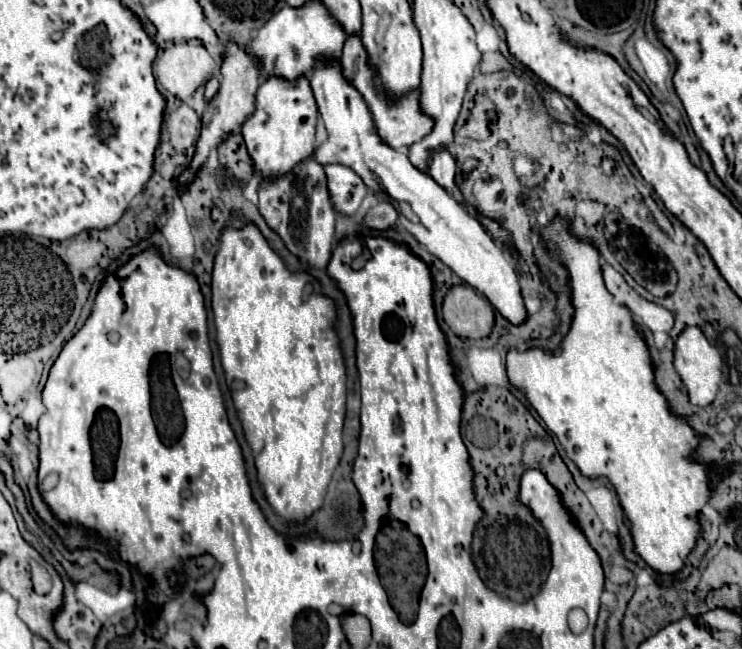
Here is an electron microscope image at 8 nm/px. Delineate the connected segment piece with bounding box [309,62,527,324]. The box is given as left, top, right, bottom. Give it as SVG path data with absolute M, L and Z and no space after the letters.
M325 62L323 66L315 68L309 82L315 94L319 114L329 132L329 138L315 150L315 160L319 164L337 162L349 166L363 178L371 192L379 192L395 208L399 208L399 202L411 204L417 222L407 220L403 214L399 222L457 276L461 276L475 290L483 292L509 322L523 322L527 318L527 310L519 292L517 270L513 262L505 258L505 254L495 244L491 234L483 228L483 224L475 216L471 216L453 194L441 188L431 176L419 172L405 154L389 148L379 140L367 104L363 102L359 92L351 88L347 80L343 80L339 62Z

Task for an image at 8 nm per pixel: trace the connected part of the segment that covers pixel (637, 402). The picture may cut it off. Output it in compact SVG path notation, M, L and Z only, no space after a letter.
M561 214L545 226L535 224L531 230L539 236L545 250L559 258L559 264L569 274L573 318L569 332L555 352L547 352L539 346L527 350L509 348L505 358L509 384L525 394L529 406L539 414L549 432L557 436L567 458L585 478L597 480L605 476L615 488L623 514L629 520L635 554L659 574L677 574L701 536L699 514L711 500L711 476L713 472L725 472L717 462L701 462L695 458L701 438L687 416L673 414L669 400L657 388L649 344L639 332L633 312L625 304L619 304L605 288L599 248L589 240L573 236L571 222Z

